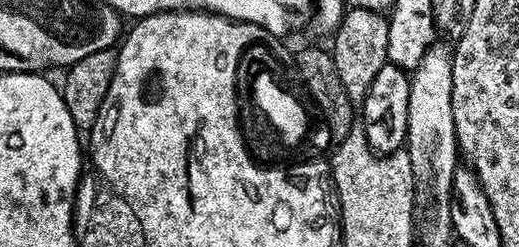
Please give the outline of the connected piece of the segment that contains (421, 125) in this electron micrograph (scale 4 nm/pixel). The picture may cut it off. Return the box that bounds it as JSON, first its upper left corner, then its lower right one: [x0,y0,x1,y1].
[404,42,459,202]

